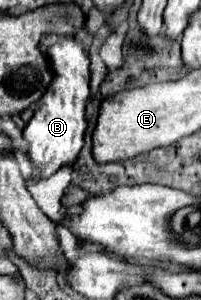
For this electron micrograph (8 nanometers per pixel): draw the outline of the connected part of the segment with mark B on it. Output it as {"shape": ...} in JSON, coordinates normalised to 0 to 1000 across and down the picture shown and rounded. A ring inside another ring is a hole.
{"shape":[[[224,113],[204,127],[194,167],[244,200],[274,253],[234,307],[184,340],[184,367],[144,413],[124,420],[124,467],[144,473],[144,527],[164,560],[164,607],[274,580],[313,547],[383,533],[413,487],[413,453],[433,433],[423,353],[443,340],[443,187],[413,147],[373,120],[274,120]]]}

